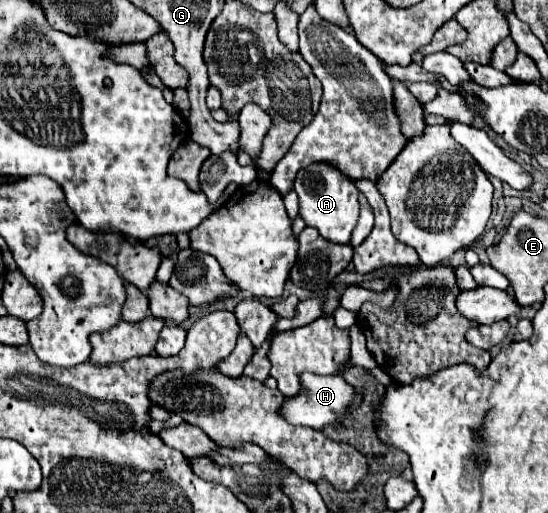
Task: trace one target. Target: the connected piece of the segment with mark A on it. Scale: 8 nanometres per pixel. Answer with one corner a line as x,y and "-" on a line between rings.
312,164
306,170
298,172
294,190
298,194
300,214
306,220
306,226
316,228
324,240
330,240
334,244
350,242
350,234
358,220
358,194
360,194
350,178
342,176
342,172
330,168
328,164

